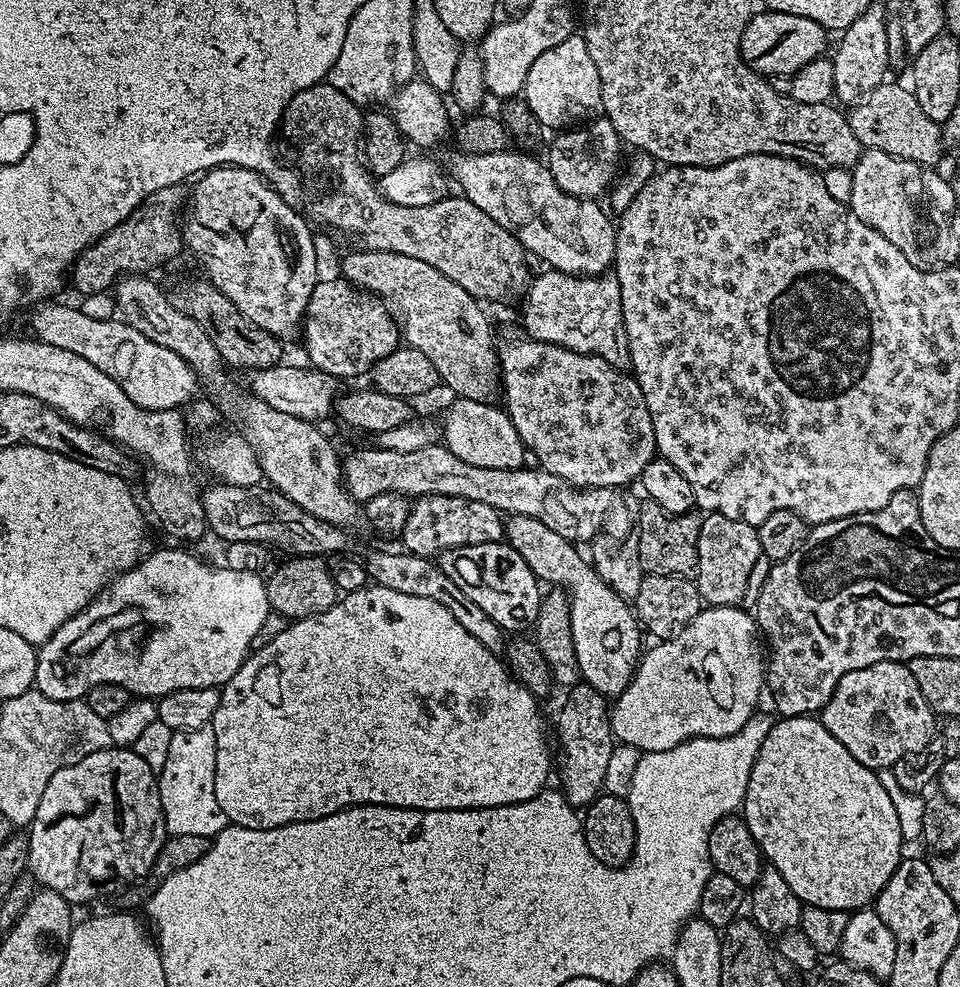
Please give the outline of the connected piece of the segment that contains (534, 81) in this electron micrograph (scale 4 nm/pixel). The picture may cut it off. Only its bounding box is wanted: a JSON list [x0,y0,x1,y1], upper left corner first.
[522,34,600,128]

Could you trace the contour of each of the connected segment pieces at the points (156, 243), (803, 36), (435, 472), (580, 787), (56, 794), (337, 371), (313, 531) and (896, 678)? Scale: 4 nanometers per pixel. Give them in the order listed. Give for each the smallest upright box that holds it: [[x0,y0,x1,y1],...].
[[70,184,186,296],[740,10,828,78],[342,443,613,546],[556,682,612,810],[27,746,166,906],[302,278,401,378],[201,484,349,558],[819,662,938,770]]

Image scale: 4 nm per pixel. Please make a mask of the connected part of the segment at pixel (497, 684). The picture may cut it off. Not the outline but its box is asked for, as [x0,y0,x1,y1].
[211,584,548,830]

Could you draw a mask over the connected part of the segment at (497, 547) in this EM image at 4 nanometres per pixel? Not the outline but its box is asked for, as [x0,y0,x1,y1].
[438,540,542,634]

